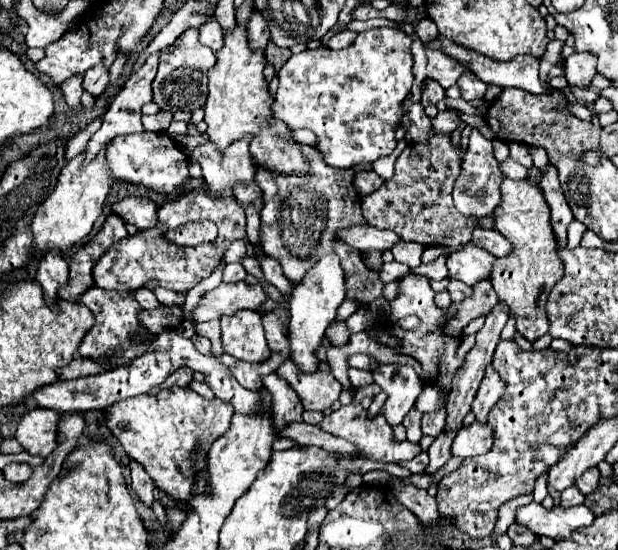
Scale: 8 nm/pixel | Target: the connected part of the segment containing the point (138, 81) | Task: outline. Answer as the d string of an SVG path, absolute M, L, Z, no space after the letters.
M153 54L147 58L147 62L141 66L141 70L137 74L133 74L127 82L125 82L125 88L121 90L121 94L113 100L113 104L109 106L109 110L105 112L105 120L101 124L101 128L91 136L89 144L87 144L87 150L85 154L89 156L89 160L93 160L99 150L109 142L113 140L113 136L121 136L121 134L133 134L141 133L144 131L143 124L141 124L141 106L151 102L151 82L157 74L157 64L159 64L159 54Z

